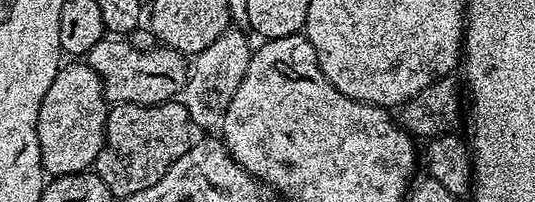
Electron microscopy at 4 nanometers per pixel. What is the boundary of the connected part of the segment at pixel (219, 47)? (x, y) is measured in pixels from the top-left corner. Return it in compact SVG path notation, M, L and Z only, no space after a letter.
M229 29L214 41L214 45L206 45L202 53L198 53L191 60L188 68L188 80L182 92L182 102L186 113L190 113L193 128L216 127L219 128L226 117L226 109L230 109L230 101L234 101L234 93L238 93L238 85L242 85L242 77L246 77L246 69L252 60L253 44L248 44L248 39L240 31Z

